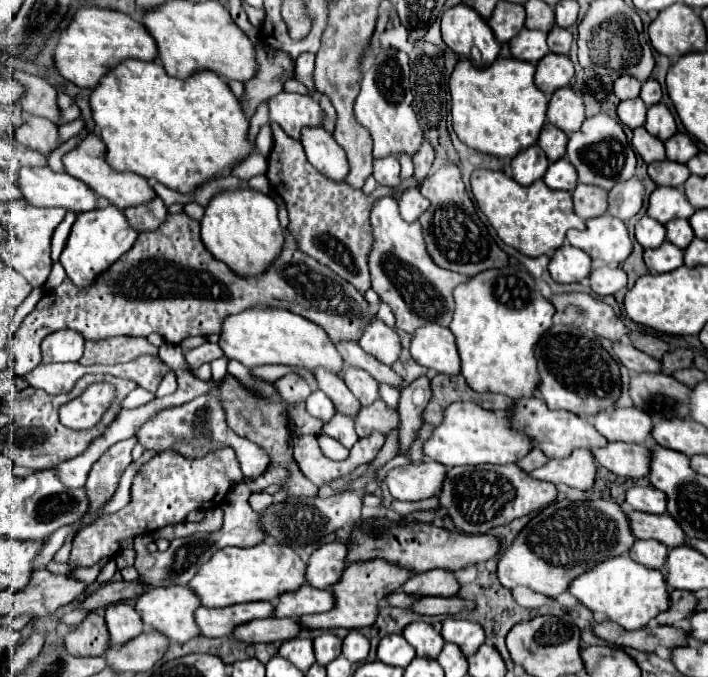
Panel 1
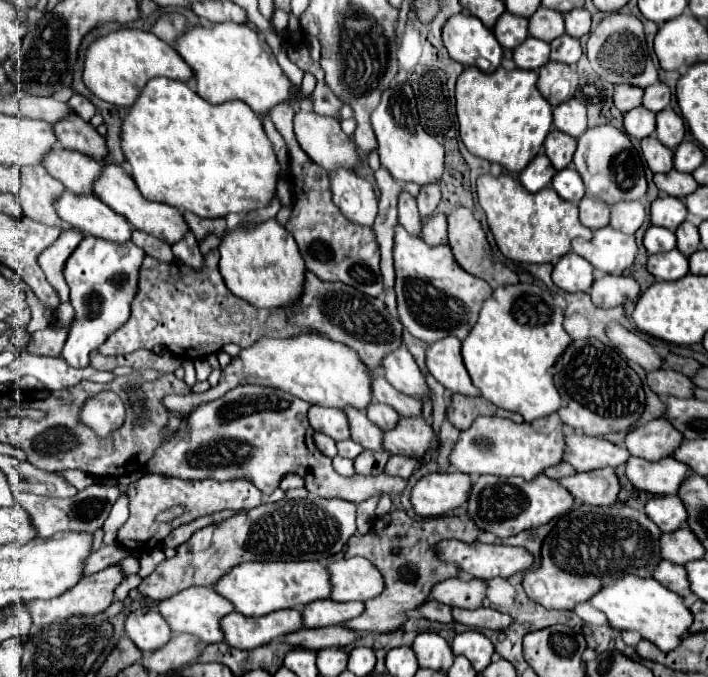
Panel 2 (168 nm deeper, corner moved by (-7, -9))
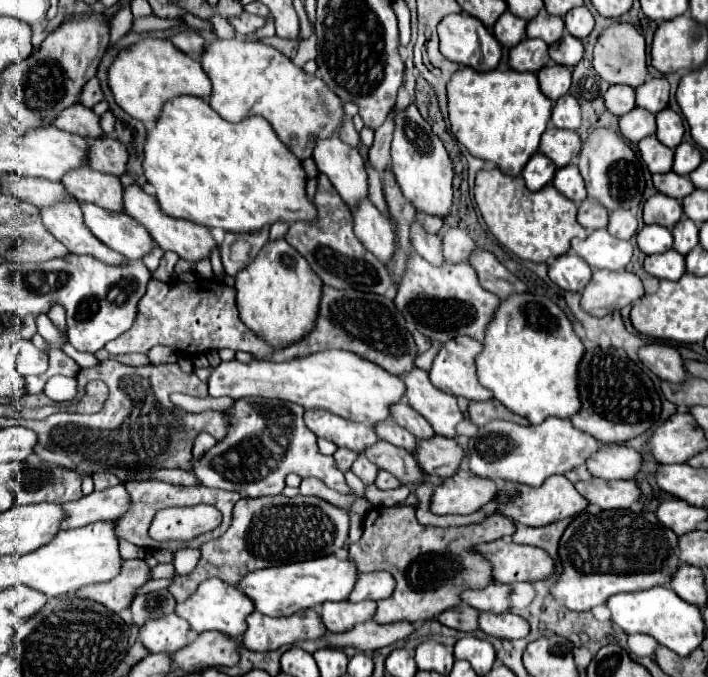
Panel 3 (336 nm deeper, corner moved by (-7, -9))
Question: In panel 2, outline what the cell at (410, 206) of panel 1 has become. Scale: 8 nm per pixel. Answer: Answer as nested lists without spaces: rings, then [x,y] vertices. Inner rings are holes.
[[[435,213],[425,219],[421,239],[427,245],[447,245],[447,217],[443,213]]]

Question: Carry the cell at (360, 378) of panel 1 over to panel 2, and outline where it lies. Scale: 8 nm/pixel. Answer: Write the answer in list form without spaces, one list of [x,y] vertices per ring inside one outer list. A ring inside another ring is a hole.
[[[371,403],[367,407],[367,417],[377,427],[381,427],[383,431],[387,431],[389,427],[395,427],[397,425],[397,419],[399,419],[397,411],[393,407],[389,407],[389,405],[383,405],[383,403]]]

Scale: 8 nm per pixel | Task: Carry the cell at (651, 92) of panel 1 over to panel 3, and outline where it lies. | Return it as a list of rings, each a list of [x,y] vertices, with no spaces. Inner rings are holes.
[[[665,77],[649,79],[641,87],[637,87],[635,93],[637,93],[639,107],[643,107],[651,113],[659,113],[667,107],[667,101],[669,101],[669,83]]]

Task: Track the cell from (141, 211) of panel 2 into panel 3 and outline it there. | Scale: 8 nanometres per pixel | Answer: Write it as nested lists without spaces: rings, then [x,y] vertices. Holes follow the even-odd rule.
[[[129,185],[129,187],[123,189],[123,211],[129,217],[133,217],[135,221],[139,221],[149,231],[153,241],[157,241],[157,245],[161,249],[175,251],[175,253],[179,253],[181,259],[187,259],[191,263],[197,263],[199,259],[209,257],[211,249],[215,247],[215,239],[211,237],[207,227],[191,223],[191,221],[185,221],[185,219],[173,219],[173,217],[165,215],[163,211],[159,211],[157,201],[153,199],[153,195],[145,193],[139,185]]]

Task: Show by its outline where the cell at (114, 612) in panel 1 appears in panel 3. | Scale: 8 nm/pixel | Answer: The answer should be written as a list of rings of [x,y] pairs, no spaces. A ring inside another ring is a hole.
[[[171,613],[161,619],[145,621],[139,629],[139,637],[145,649],[149,649],[151,653],[171,653],[187,645],[187,639],[191,637],[189,631],[189,623]]]

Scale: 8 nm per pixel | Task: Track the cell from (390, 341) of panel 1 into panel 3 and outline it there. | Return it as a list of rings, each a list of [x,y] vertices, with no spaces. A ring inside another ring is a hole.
[[[419,367],[407,371],[401,379],[405,383],[407,403],[429,421],[433,431],[443,437],[455,437],[455,425],[463,419],[457,399],[437,389],[429,381],[429,375]]]

